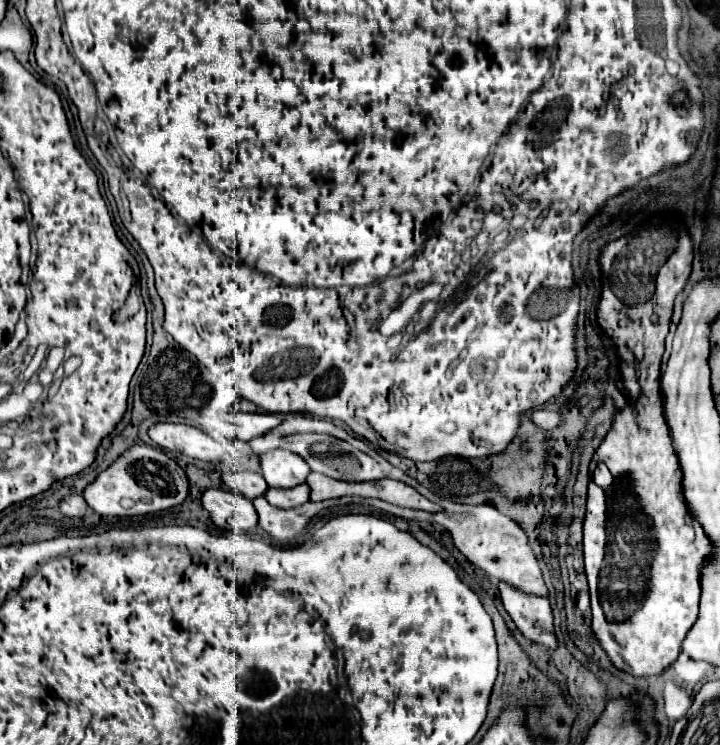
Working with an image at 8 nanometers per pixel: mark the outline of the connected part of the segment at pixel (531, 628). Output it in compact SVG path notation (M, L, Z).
M497 582L497 588L507 614L513 618L521 634L531 642L537 642L555 650L557 636L553 632L553 612L551 612L549 600L523 594L505 582Z

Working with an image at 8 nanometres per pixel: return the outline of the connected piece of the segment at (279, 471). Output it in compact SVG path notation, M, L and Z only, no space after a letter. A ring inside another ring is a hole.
M273 450L261 456L261 470L263 478L273 488L295 488L299 484L305 484L307 476L311 474L311 468L307 468L307 462L287 450Z

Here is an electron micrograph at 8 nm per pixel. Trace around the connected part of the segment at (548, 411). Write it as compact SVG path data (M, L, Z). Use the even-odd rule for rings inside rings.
M545 408L545 410L537 410L533 412L533 422L537 426L541 426L543 430L553 430L557 426L561 426L563 422L563 414L557 410L557 408Z

